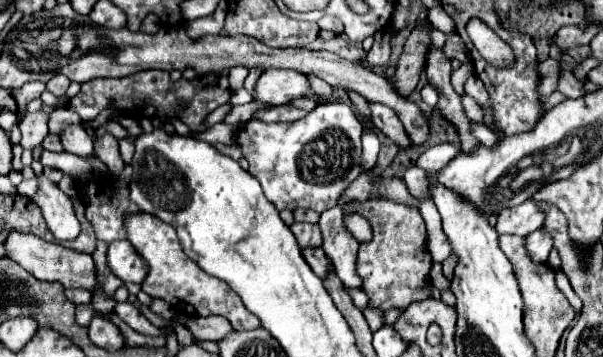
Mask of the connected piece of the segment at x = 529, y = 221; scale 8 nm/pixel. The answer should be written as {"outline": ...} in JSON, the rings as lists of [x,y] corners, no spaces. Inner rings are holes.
{"outline":[[[528,200],[520,206],[514,206],[512,210],[502,210],[498,214],[496,232],[528,236],[534,230],[542,228],[542,224],[544,224],[544,212],[538,206],[534,206],[534,200]]]}

